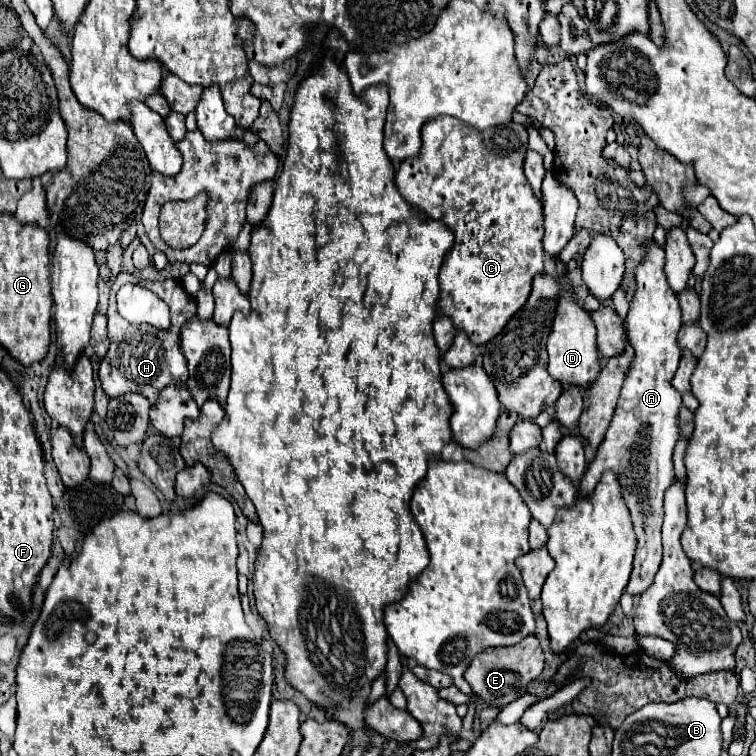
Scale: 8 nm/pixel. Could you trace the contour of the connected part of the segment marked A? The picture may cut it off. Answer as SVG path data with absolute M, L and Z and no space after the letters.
M655 242L645 244L645 256L635 270L635 294L627 312L627 338L635 350L635 360L627 372L615 416L609 424L605 440L597 448L597 456L587 466L585 476L579 484L583 496L591 494L605 470L615 470L619 482L623 484L623 496L631 512L633 530L637 534L637 552L633 562L633 572L625 592L637 596L653 584L653 576L661 566L661 524L663 524L663 496L673 484L673 448L679 440L677 412L681 408L681 396L671 386L673 374L681 360L681 350L677 348L677 332L681 328L679 298L671 290L665 276L665 252Z

